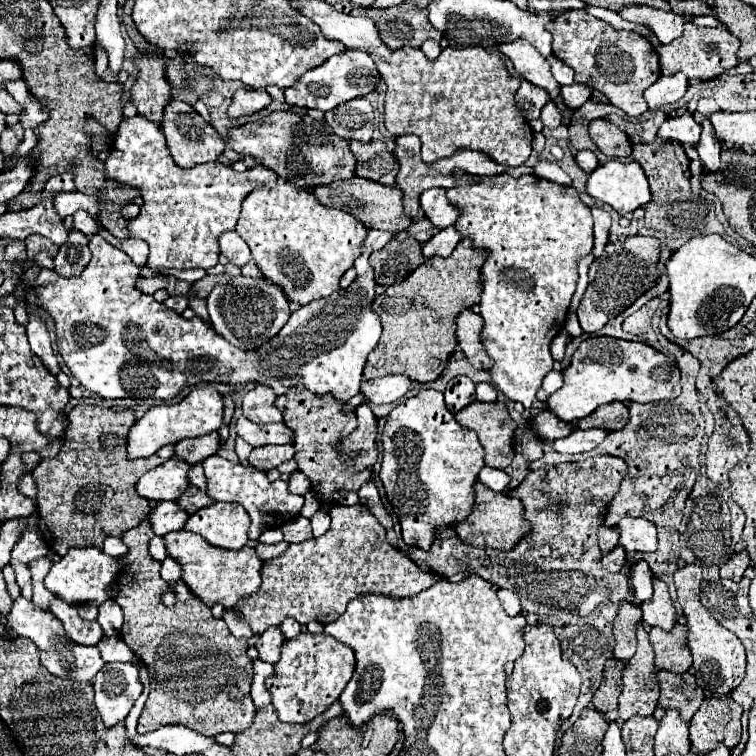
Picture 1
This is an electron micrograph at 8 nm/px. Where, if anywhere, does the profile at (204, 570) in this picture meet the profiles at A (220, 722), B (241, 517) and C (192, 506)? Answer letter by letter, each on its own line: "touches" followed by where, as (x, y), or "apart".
A: touches (194, 594)
B: touches (211, 543)
C: apart

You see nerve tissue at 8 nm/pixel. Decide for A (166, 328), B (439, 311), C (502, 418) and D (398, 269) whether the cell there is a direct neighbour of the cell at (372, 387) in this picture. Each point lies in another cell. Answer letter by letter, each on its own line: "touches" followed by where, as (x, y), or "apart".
A: touches (360, 384)
B: touches (390, 374)
C: apart
D: apart

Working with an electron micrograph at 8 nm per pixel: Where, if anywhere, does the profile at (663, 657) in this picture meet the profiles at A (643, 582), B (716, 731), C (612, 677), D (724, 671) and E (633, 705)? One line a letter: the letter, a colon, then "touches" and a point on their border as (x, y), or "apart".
A: apart
B: apart
C: apart
D: touches (688, 648)
E: touches (653, 651)

